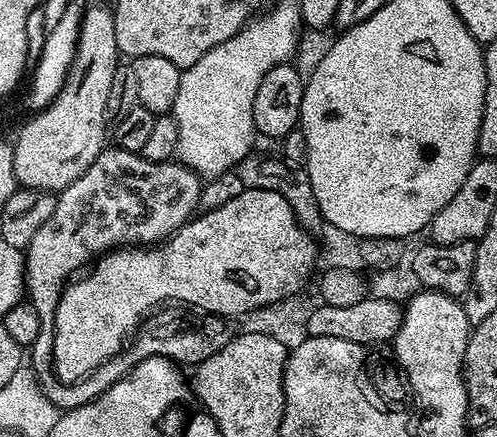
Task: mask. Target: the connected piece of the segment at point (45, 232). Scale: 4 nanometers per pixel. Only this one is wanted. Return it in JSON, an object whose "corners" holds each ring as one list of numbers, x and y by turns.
{"corners":[[111,145,95,158,81,177,77,177,77,181,58,192,53,217,37,229,33,241,29,241,25,248,25,295,33,309,37,309,37,317,41,317,41,333,37,333,37,341,33,341,29,348,29,367,45,397,49,397,60,412,89,405,89,401,104,395,120,376,120,372,115,371,116,364,109,362,81,381,59,382,51,365,51,350,55,336,55,310,64,287,72,276,108,251,136,245,159,245,170,239,196,214,204,184,196,171,181,162,149,161,142,154]]}

